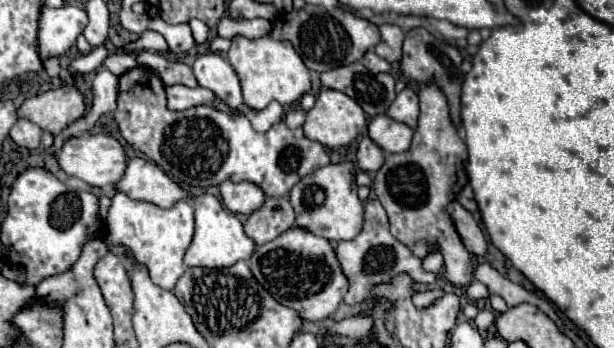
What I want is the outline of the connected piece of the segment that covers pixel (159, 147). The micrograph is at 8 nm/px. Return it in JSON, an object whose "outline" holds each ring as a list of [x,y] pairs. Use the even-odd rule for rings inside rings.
{"outline":[[[136,67],[134,71],[126,71],[120,75],[120,91],[118,91],[118,107],[114,111],[114,119],[118,121],[122,137],[138,151],[142,151],[148,159],[158,163],[172,179],[176,179],[182,185],[188,187],[210,187],[220,185],[222,181],[230,179],[234,183],[250,181],[258,185],[266,197],[284,197],[290,193],[290,189],[304,179],[306,175],[314,173],[316,169],[330,163],[330,157],[326,155],[324,147],[318,141],[310,141],[304,137],[302,127],[288,129],[284,121],[272,125],[266,133],[258,133],[252,129],[246,115],[232,111],[224,113],[208,105],[196,105],[186,111],[170,111],[166,109],[166,95],[164,85],[160,79],[146,67]]]}

